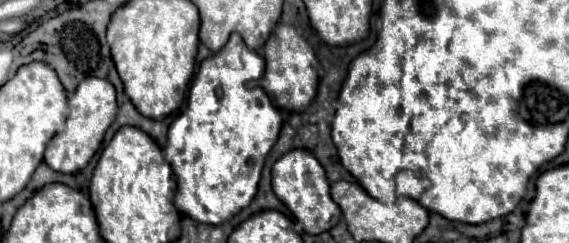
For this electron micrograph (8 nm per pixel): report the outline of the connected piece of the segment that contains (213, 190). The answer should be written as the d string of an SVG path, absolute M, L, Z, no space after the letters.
M232 33L222 51L200 63L190 87L188 107L168 129L164 157L178 183L174 205L198 223L220 225L250 205L266 155L282 127L280 111L258 85L264 59L244 45L242 37Z

